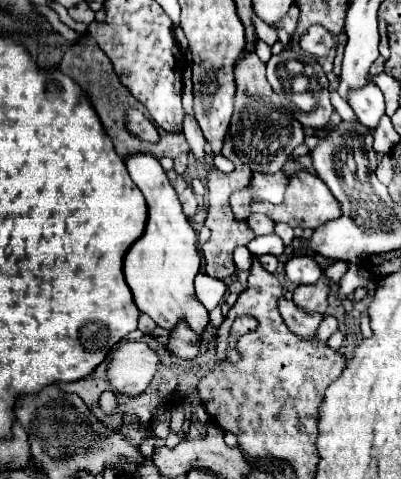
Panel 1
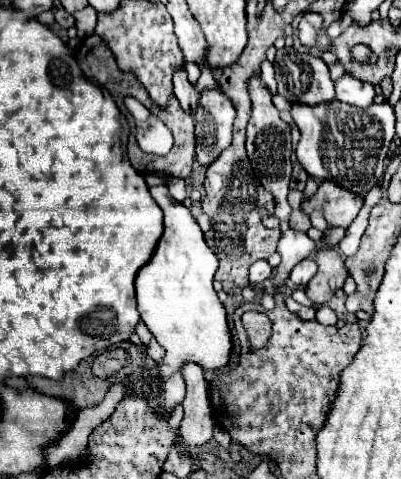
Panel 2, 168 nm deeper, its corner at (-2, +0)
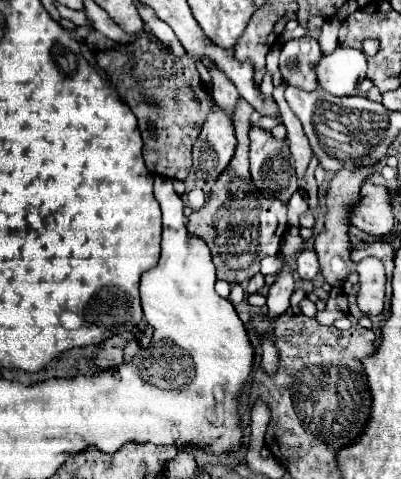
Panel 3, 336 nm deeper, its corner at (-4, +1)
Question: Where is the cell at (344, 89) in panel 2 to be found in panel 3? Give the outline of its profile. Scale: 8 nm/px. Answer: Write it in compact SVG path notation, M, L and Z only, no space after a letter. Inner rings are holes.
M339 46L335 52L321 56L315 72L323 90L333 96L347 96L353 94L365 78L367 60L361 50Z

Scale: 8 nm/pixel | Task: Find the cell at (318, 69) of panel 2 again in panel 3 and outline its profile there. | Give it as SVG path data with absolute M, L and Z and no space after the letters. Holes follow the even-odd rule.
M293 38L287 40L281 48L279 70L287 84L301 90L317 90L319 84L313 72L313 68L317 66L317 58L321 58L321 48L315 38Z

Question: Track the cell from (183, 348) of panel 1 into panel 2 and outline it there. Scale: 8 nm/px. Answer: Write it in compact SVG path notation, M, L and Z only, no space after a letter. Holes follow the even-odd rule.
M185 363L179 371L187 385L187 395L181 403L185 417L179 427L179 443L181 451L189 453L189 447L203 445L213 437L215 419L209 403L209 383L203 377L203 367L197 363Z

